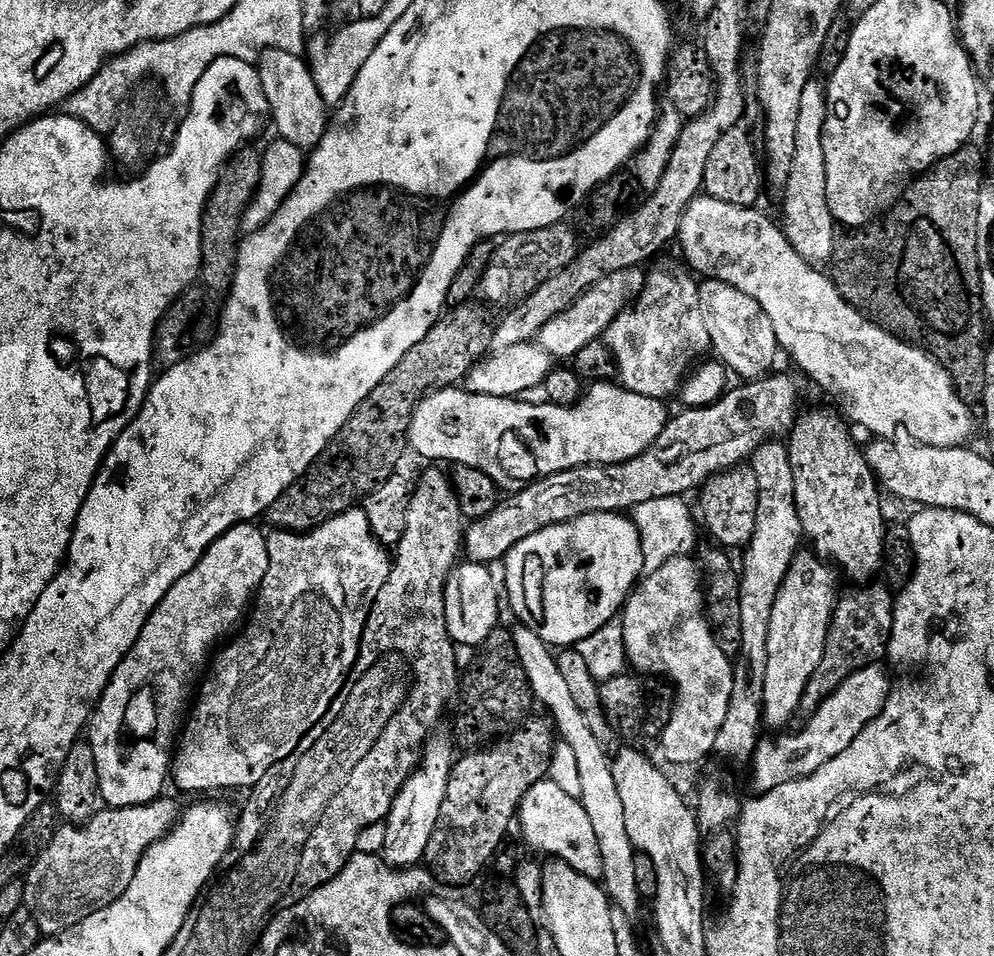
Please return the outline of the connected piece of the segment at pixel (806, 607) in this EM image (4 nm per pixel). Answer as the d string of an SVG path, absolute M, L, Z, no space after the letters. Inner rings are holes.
M798 551L792 559L792 565L782 582L782 590L770 614L762 720L767 727L769 724L772 728L780 728L776 730L787 729L787 724L796 716L802 694L806 690L806 682L810 682L814 670L818 670L818 662L822 662L832 613L838 603L837 573L815 551L807 551Z

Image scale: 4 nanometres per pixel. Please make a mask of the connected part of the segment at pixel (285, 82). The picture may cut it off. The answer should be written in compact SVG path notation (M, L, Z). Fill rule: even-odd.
M266 48L259 53L258 73L261 92L268 103L268 116L276 123L275 135L294 146L311 150L322 142L330 127L330 108L325 104L313 82L311 69L294 52Z

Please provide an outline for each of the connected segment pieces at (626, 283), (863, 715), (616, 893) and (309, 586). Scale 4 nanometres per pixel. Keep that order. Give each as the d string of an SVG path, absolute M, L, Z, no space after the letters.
M634 268L602 278L602 282L586 290L582 298L578 298L569 308L562 310L562 314L550 318L550 322L542 326L538 337L539 348L546 350L557 361L571 361L584 346L590 346L603 337L605 330L616 320L617 314L624 311L629 301L643 288L645 279L645 273Z
M875 663L850 674L850 678L846 678L838 690L823 700L815 714L803 725L801 732L789 731L777 735L780 736L777 740L764 738L757 743L756 751L750 759L752 784L757 788L757 793L763 794L778 786L786 786L786 782L801 780L822 770L826 762L838 758L838 754L842 754L842 750L846 750L850 742L854 742L854 738L858 738L858 734L862 734L862 730L878 718L894 687L893 681L888 681L887 670L880 667L884 666Z
M516 626L510 632L510 644L516 647L515 659L518 661L535 703L548 708L547 715L562 741L563 747L574 754L578 762L578 778L582 782L582 790L578 797L580 805L586 810L586 818L590 818L590 826L594 828L594 838L598 838L598 850L602 858L602 887L608 893L608 899L615 907L620 908L630 918L640 908L640 888L636 885L636 859L638 853L630 842L630 834L626 834L625 815L622 814L622 800L618 798L618 790L614 786L614 774L609 757L604 757L605 745L590 730L582 710L574 706L566 684L556 666L556 656L549 645L534 634L534 630Z
M353 506L347 512L330 517L329 520L319 524L310 532L282 532L272 530L267 533L268 541L268 569L266 578L262 578L259 589L254 597L254 607L243 625L244 633L217 658L213 659L212 673L208 676L208 681L201 683L198 688L198 695L190 708L190 715L182 728L182 735L178 740L178 747L174 752L174 759L170 769L170 780L174 785L177 784L184 792L224 792L227 788L245 788L251 790L256 787L258 782L273 768L278 762L290 758L302 742L302 738L311 730L317 722L324 716L324 711L332 704L332 699L340 693L345 680L348 679L349 672L352 671L354 662L358 658L360 649L360 639L364 633L364 627L368 621L368 612L374 606L382 586L386 586L386 578L390 578L393 557L389 549L381 544L372 535L372 527L368 521L368 516L364 513L363 507Z

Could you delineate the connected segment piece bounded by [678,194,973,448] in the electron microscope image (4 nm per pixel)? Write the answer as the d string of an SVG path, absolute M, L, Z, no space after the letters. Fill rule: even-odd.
M707 194L691 200L684 211L678 237L678 245L684 251L689 266L701 268L704 272L713 268L715 279L754 298L774 326L777 345L788 351L789 358L810 379L840 399L845 412L843 415L853 425L856 423L858 427L873 432L871 435L876 438L895 437L899 428L905 428L907 439L918 444L939 448L965 447L972 436L973 409L957 394L950 373L927 352L891 336L875 322L867 320L857 308L850 306L850 302L842 298L831 275L824 273L823 276L819 267L802 259L784 236L783 227L763 216L758 209L756 206L734 206Z

